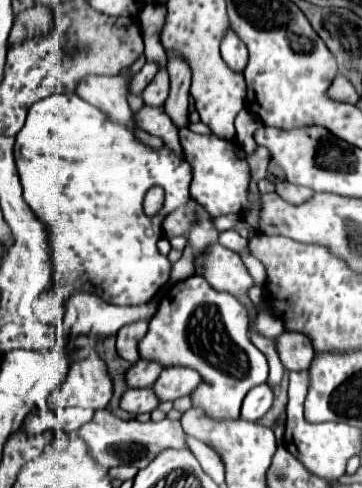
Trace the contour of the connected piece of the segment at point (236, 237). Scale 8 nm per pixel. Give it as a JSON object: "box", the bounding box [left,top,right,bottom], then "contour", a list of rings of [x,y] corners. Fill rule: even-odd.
{"box":[219,231,247,253],"contour":[[[223,231],[221,235],[219,235],[219,243],[221,245],[225,245],[225,247],[229,247],[231,251],[237,251],[237,253],[241,253],[243,249],[247,249],[247,239],[245,237],[241,237],[237,231]]]}

